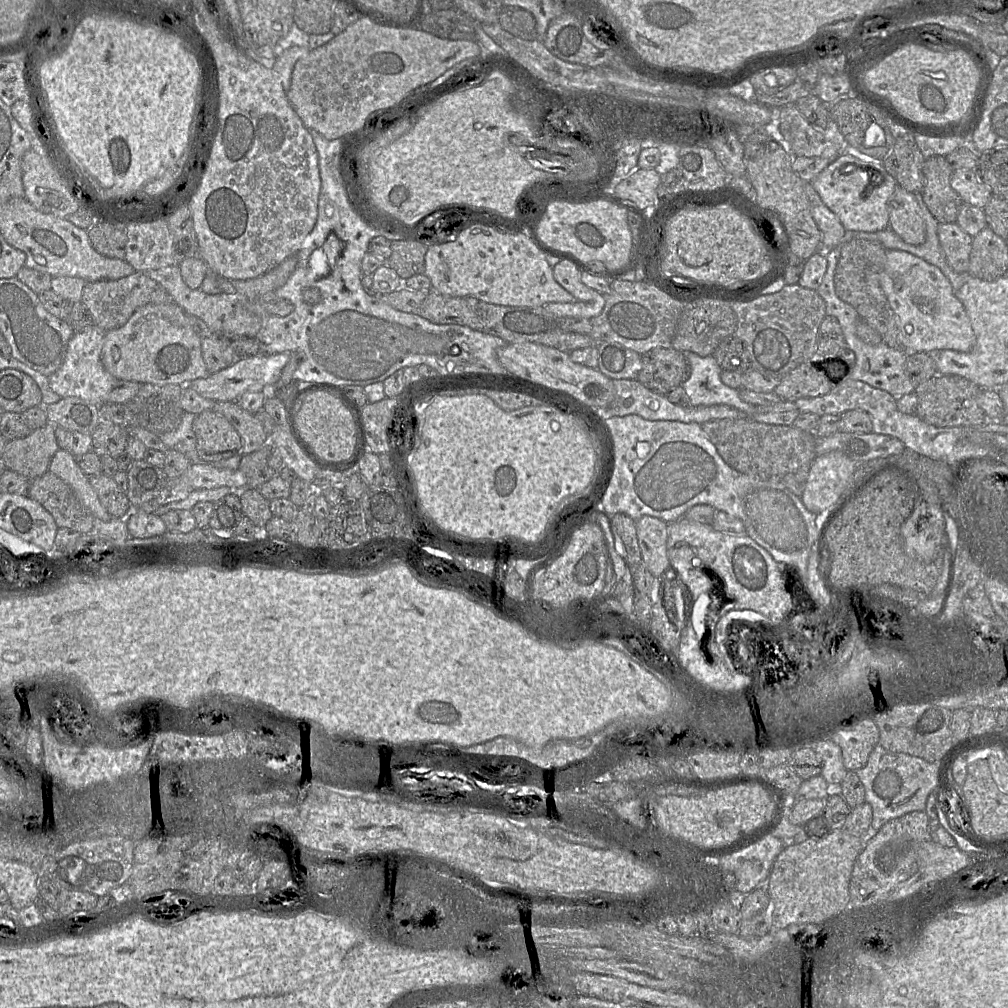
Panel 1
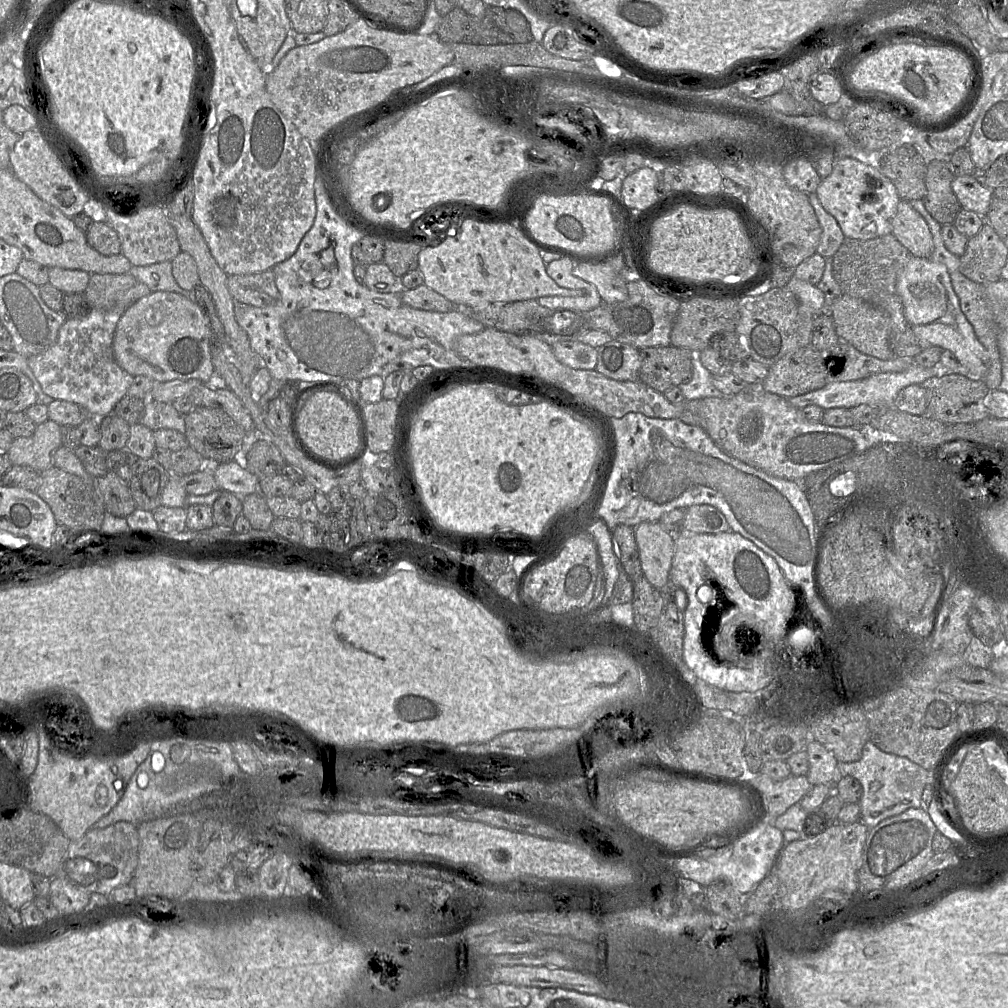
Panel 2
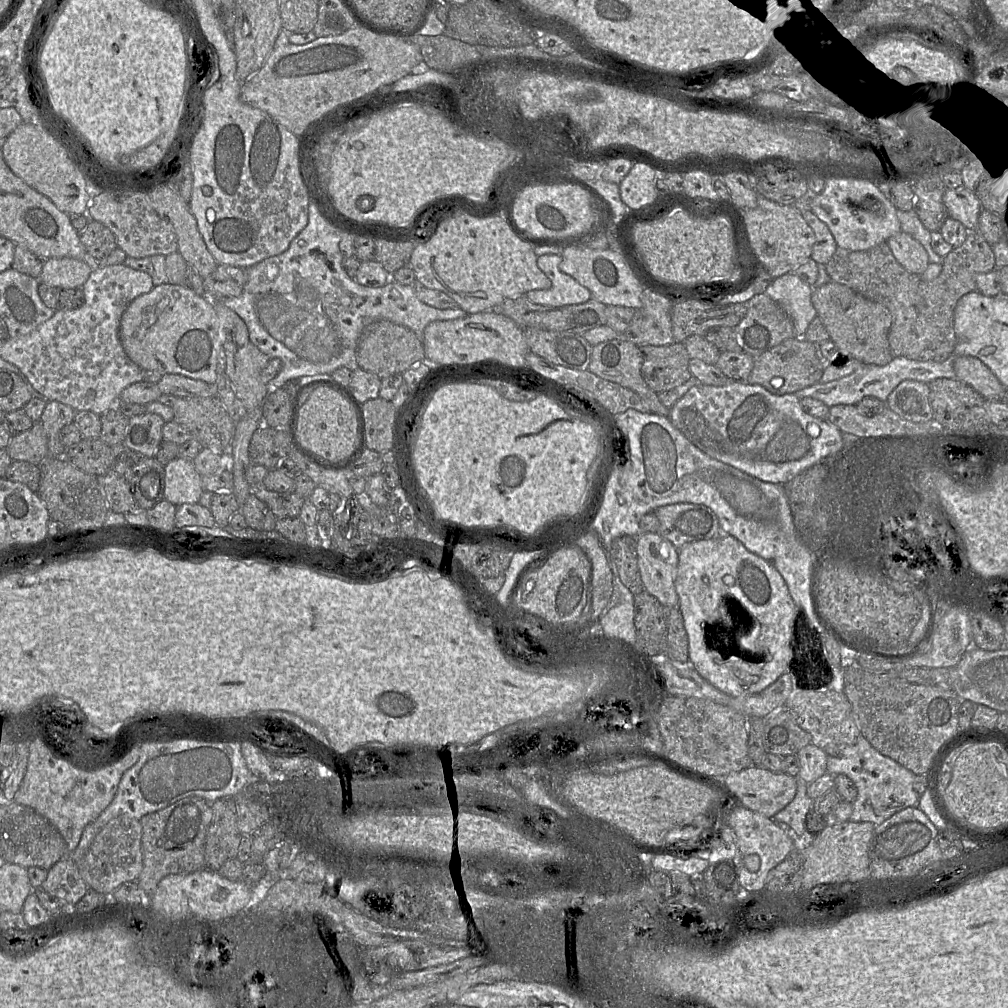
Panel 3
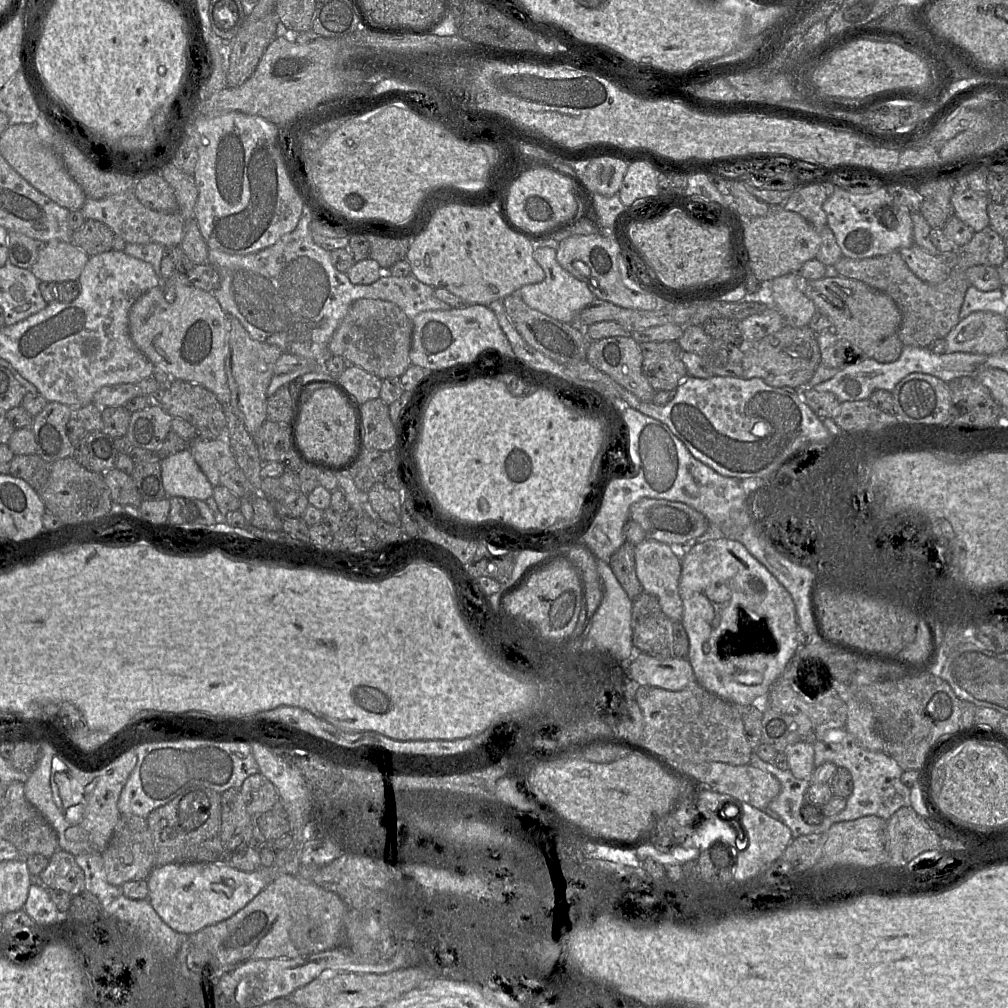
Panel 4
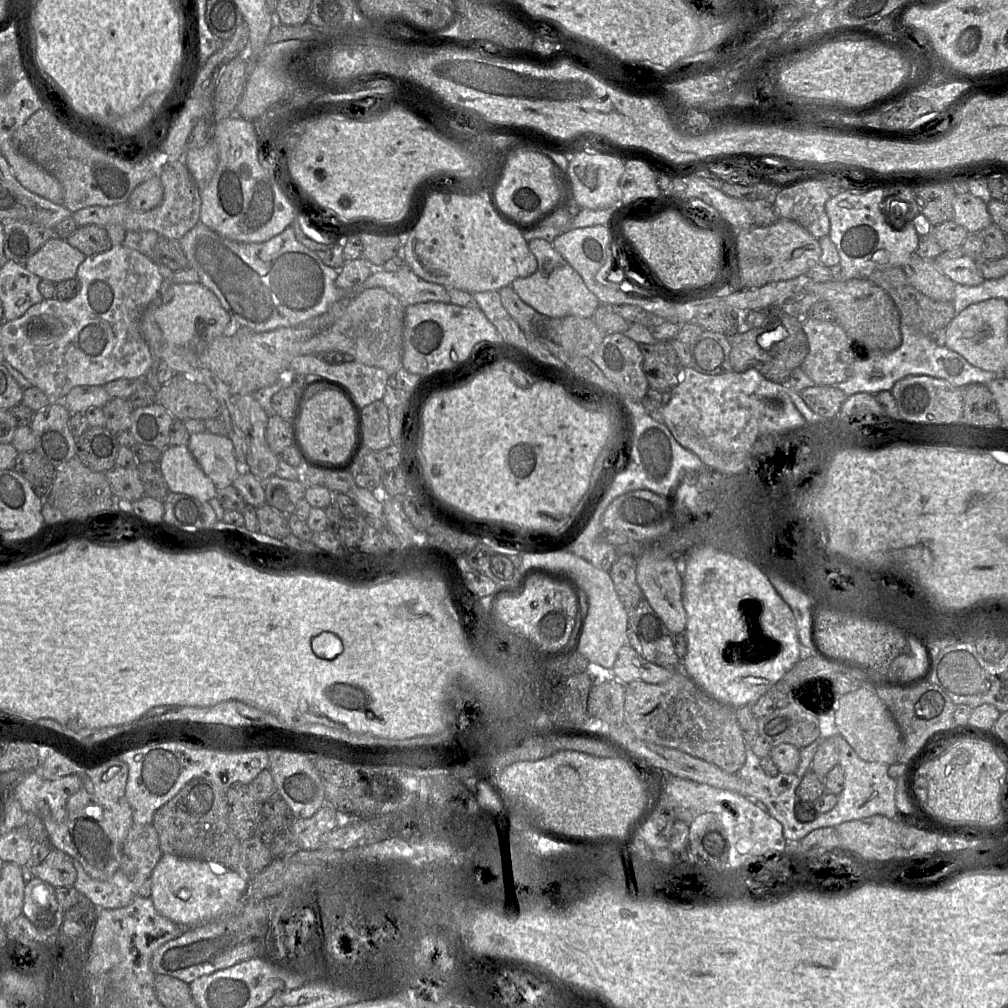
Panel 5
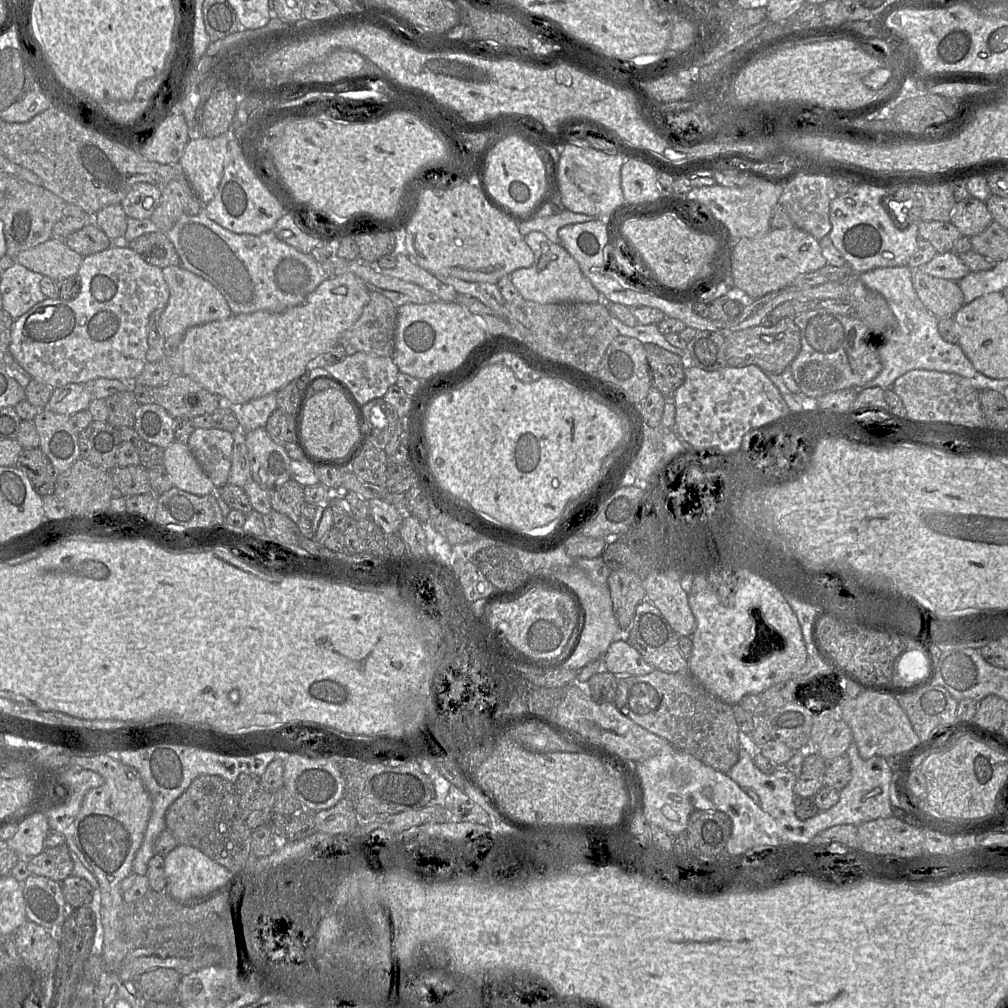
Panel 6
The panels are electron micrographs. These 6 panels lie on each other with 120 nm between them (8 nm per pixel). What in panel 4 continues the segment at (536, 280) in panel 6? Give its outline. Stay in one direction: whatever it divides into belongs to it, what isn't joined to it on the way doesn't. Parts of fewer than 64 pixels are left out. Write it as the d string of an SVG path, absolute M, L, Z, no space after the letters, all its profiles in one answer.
M550 247L534 250L533 257L544 270L545 279L540 283L524 285L519 293L530 308L560 322L576 325L578 314L595 299L595 296L586 283L576 279L560 266L556 252L557 250Z

